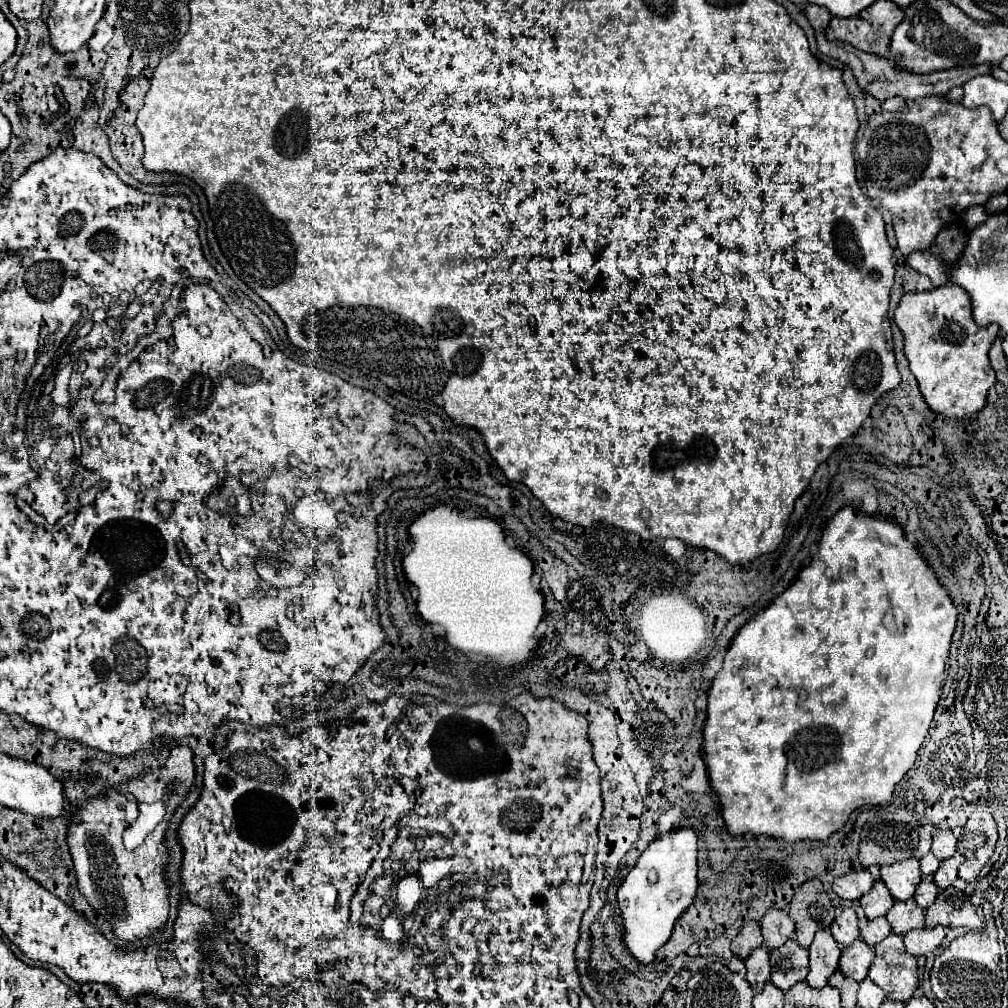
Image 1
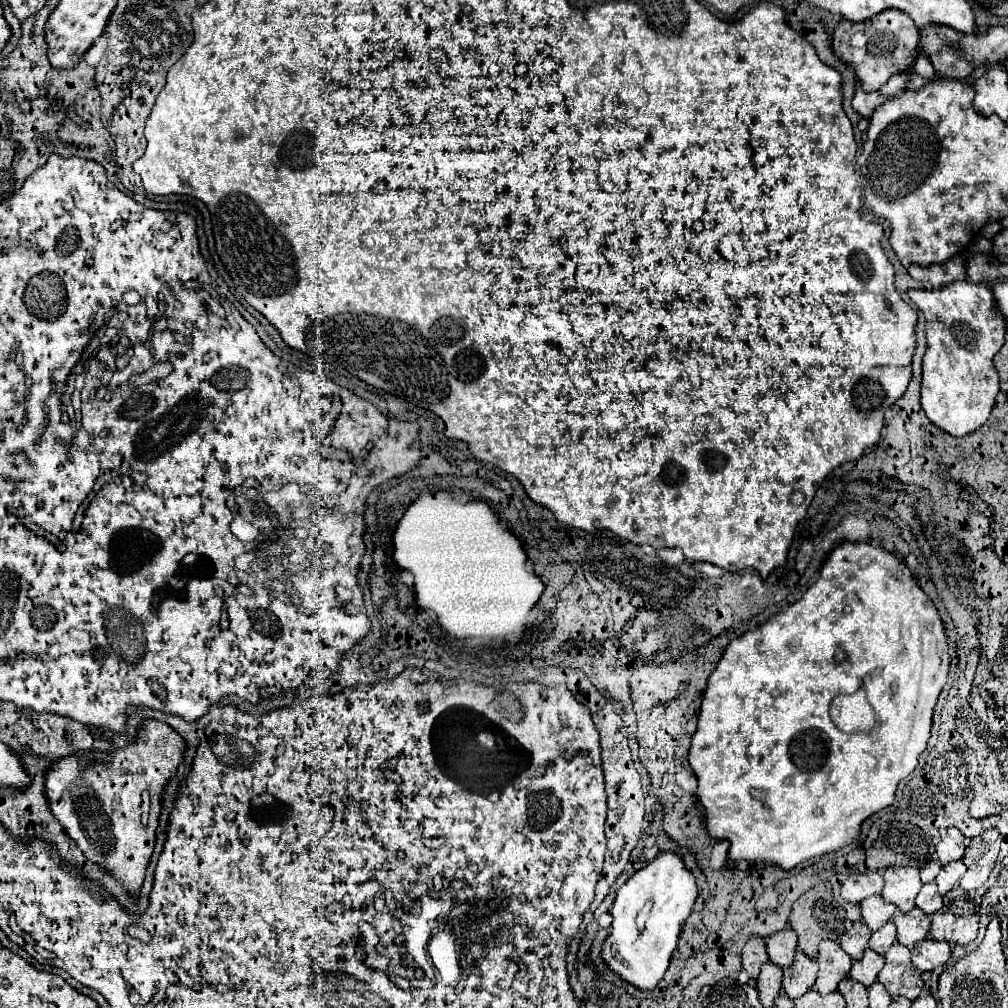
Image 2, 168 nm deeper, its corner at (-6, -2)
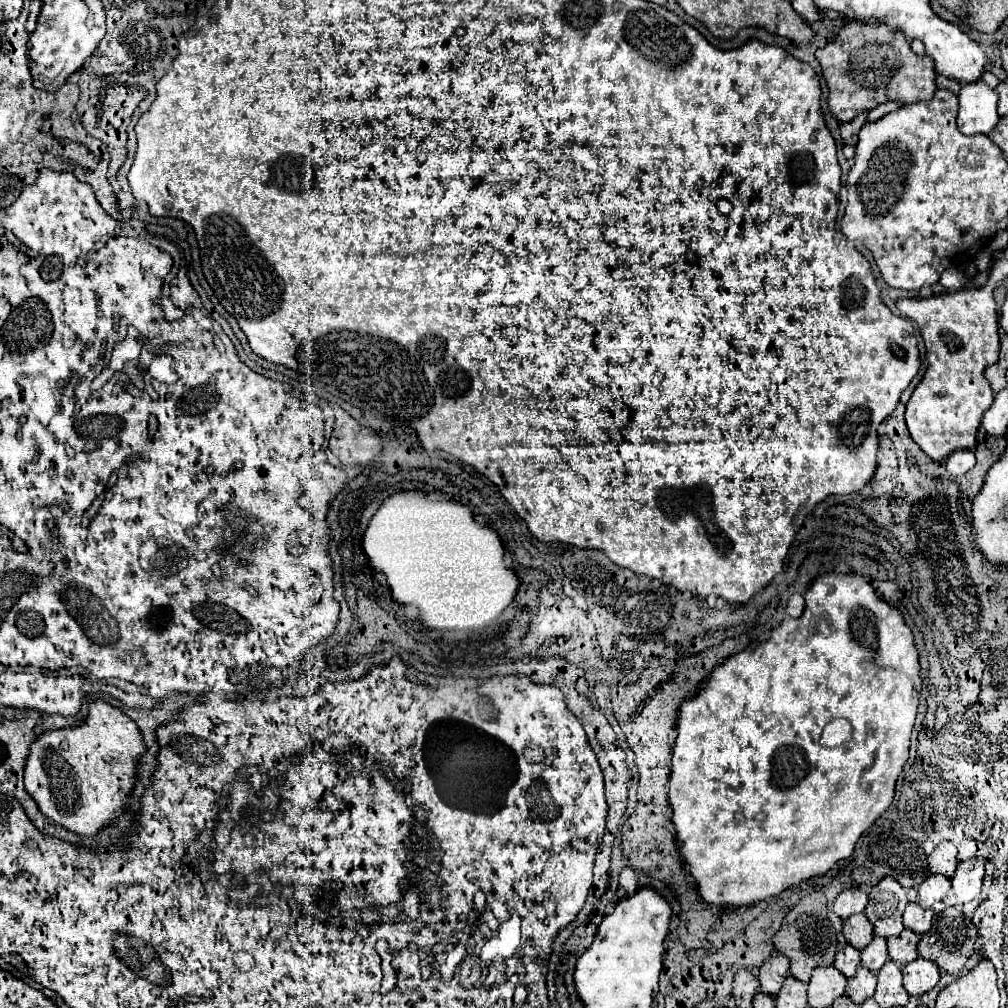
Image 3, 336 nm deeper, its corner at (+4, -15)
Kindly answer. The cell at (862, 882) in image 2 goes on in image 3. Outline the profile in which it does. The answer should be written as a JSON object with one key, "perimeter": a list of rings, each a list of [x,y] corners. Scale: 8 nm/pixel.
{"perimeter":[[[848,888],[848,890],[842,890],[836,900],[834,900],[834,914],[838,914],[842,920],[846,920],[848,916],[852,914],[858,914],[858,912],[864,912],[868,904],[868,894],[862,890],[862,888]]]}

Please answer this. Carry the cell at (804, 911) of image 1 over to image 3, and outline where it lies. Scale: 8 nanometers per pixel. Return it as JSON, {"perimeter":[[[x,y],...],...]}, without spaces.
{"perimeter":[[[810,892],[804,896],[782,920],[780,930],[772,938],[774,948],[790,958],[790,974],[802,982],[810,980],[810,974],[816,966],[830,966],[836,954],[836,932],[828,920],[826,896],[822,892]]]}

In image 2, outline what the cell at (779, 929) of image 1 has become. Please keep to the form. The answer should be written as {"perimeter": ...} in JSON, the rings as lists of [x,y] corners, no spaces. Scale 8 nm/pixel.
{"perimeter":[[[784,929],[784,931],[778,931],[772,937],[768,937],[766,939],[766,949],[768,949],[770,961],[774,965],[782,967],[782,969],[790,967],[794,955],[798,951],[796,939],[798,939],[798,935],[792,929]]]}

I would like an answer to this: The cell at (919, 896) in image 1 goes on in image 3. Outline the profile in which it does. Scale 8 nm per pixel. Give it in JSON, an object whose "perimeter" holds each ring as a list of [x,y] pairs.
{"perimeter":[[[910,902],[906,906],[906,910],[904,910],[904,926],[912,928],[918,934],[924,934],[924,932],[930,930],[932,918],[934,918],[934,912],[932,910],[924,910],[916,902]]]}

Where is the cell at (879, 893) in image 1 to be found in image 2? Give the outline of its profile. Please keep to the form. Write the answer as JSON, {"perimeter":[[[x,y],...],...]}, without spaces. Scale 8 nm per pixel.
{"perimeter":[[[872,895],[864,899],[864,903],[860,903],[860,911],[862,911],[862,919],[868,925],[868,929],[878,931],[884,923],[890,921],[896,907],[892,907],[892,903],[886,903],[880,895]]]}

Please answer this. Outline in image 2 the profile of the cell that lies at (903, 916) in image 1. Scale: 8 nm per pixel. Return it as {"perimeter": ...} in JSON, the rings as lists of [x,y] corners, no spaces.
{"perimeter":[[[914,907],[912,911],[908,913],[896,913],[894,915],[894,925],[898,929],[898,935],[896,939],[906,945],[908,949],[914,947],[914,943],[918,941],[924,941],[928,937],[928,931],[930,931],[930,917],[924,915],[924,911],[920,911],[918,907]]]}

